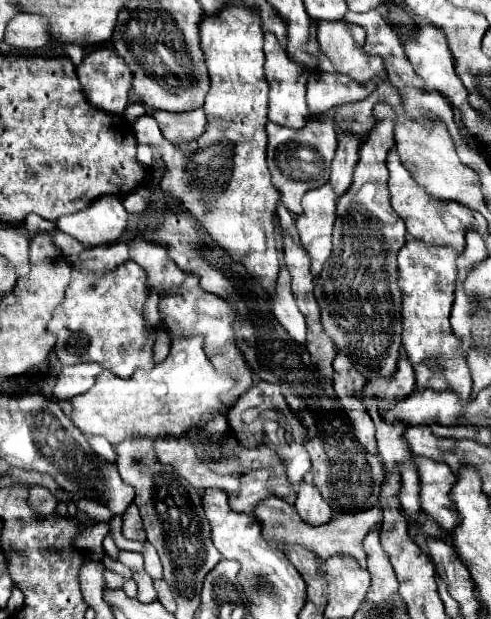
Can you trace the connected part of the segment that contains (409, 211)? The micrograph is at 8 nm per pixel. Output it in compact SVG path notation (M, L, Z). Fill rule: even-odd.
M391 151L387 169L391 175L389 177L391 205L393 205L395 213L405 221L407 233L419 241L433 243L433 245L447 245L447 247L453 247L457 253L463 253L463 233L467 233L467 227L475 225L473 211L455 201L441 201L441 199L435 199L433 195L425 193L425 189L419 187L415 183L415 179L411 177L411 173L403 167L397 151Z

